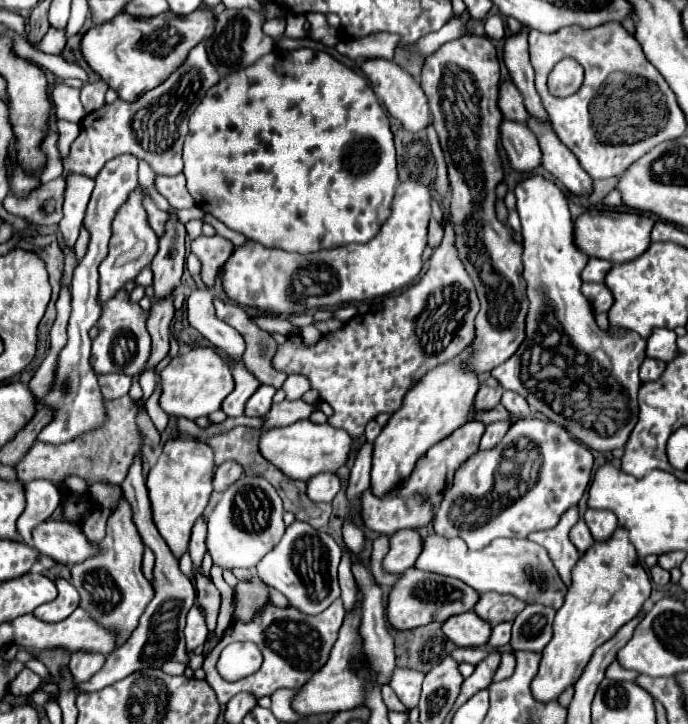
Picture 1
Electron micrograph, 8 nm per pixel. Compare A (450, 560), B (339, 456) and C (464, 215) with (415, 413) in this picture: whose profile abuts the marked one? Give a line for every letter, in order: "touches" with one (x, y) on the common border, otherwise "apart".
A: apart
B: apart
C: touches (466, 360)

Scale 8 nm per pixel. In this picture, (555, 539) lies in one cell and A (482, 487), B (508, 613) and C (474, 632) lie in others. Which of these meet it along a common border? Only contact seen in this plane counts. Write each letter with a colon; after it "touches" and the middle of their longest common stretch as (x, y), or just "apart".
A: touches (552, 526)
B: apart
C: apart

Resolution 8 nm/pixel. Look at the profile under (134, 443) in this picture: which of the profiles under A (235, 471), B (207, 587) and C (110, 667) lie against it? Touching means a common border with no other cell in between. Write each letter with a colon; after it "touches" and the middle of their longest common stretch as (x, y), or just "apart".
A: apart
B: apart
C: touches (129, 467)

